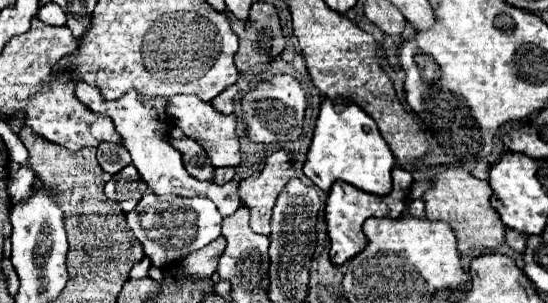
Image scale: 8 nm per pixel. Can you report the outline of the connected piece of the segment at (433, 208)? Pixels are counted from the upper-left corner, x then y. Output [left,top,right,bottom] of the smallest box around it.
[424,167,504,255]

